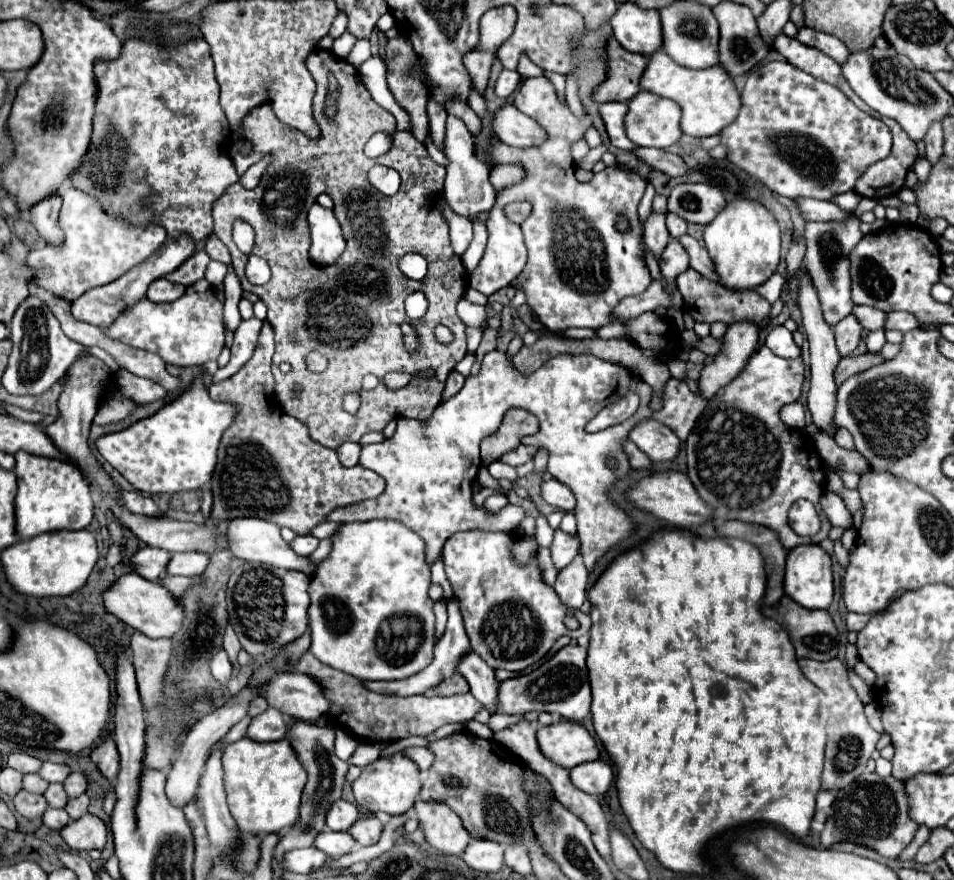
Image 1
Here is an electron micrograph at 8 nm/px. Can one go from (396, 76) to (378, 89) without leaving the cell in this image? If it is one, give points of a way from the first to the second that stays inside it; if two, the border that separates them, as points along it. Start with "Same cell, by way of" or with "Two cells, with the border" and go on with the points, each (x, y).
Two cells, with the border (385, 62), (388, 88), (398, 105), (410, 116), (410, 130)

